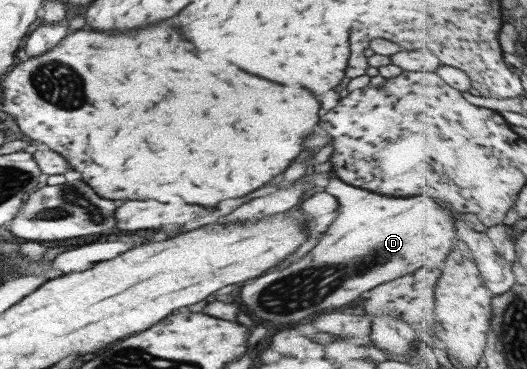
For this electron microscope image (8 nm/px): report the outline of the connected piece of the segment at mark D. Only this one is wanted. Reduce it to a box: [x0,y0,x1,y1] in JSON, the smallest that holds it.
[241,178,457,323]

